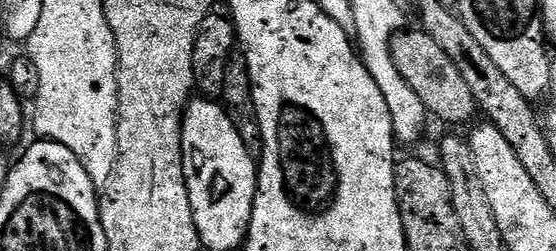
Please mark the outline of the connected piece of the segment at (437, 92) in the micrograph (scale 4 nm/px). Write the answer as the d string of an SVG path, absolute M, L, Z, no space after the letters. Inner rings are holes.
M405 29L399 31L392 39L392 56L398 73L402 73L406 85L418 93L422 105L428 110L433 120L441 119L444 123L471 124L477 118L478 108L474 101L474 93L470 93L462 73L454 66L454 61L442 53L442 49L424 30Z

